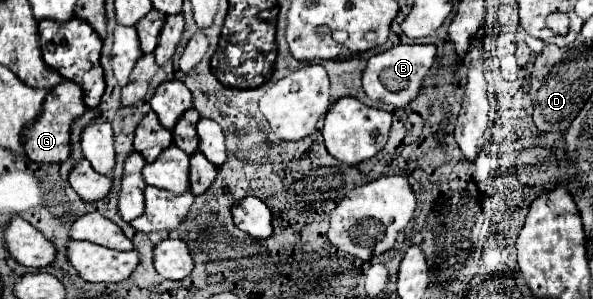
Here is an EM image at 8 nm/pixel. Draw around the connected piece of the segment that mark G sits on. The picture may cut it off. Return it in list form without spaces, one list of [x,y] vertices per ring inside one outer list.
[[[62,80],[54,86],[44,98],[42,114],[22,130],[26,156],[34,162],[64,162],[70,156],[70,124],[82,114],[82,110],[86,110],[86,104],[82,102],[82,88],[76,82]]]

